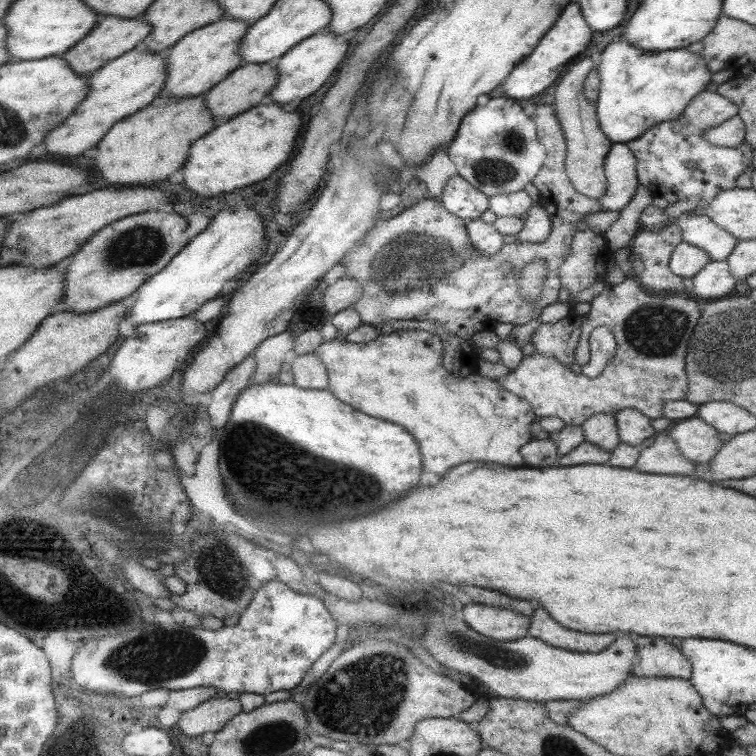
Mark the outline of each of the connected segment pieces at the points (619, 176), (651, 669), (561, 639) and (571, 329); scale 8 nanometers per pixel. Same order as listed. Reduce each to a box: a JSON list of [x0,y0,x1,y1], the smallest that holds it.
[[599,143,639,211],[632,636,693,680],[529,608,619,653],[531,309,585,367]]

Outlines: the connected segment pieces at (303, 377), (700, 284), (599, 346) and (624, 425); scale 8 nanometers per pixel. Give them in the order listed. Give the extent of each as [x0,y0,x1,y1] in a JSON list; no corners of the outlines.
[[290,354,329,390],[693,261,738,298],[581,327,618,377],[615,408,656,446]]

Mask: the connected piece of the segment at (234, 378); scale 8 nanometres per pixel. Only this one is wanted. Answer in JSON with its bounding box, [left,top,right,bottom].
[208,355,254,431]

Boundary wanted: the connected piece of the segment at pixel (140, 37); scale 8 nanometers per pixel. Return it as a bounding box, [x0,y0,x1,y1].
[63,15,151,76]

